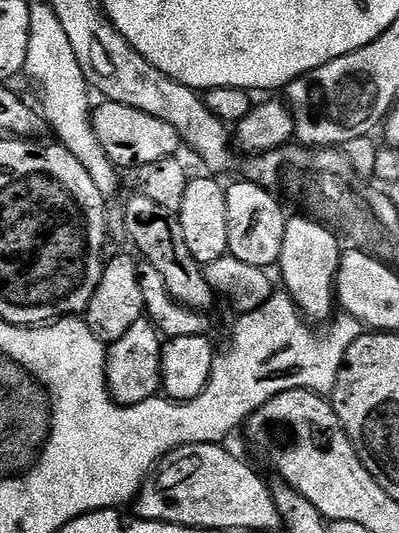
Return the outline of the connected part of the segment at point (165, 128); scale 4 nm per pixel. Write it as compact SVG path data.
M108 100L94 109L91 125L97 134L97 142L101 150L115 163L120 170L132 168L138 170L149 166L149 162L161 162L161 158L169 158L178 153L181 141L177 130L169 126L169 122L161 122L161 118L153 118L153 114L145 114L145 110L133 110L133 106L121 106Z

